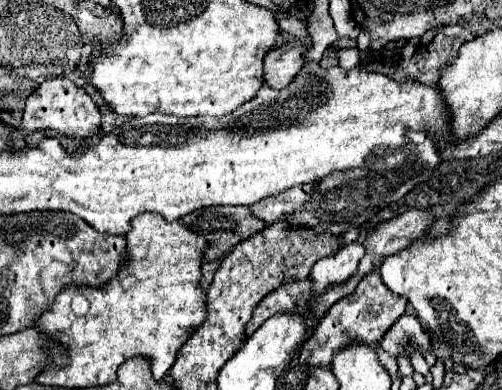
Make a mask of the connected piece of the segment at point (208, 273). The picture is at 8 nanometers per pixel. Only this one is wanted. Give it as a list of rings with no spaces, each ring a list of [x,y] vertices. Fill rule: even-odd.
[[[222,256],[220,260],[214,260],[214,262],[204,262],[204,264],[202,264],[202,278],[200,278],[200,288],[202,288],[202,290],[208,290],[208,286],[212,284],[212,278],[214,278],[216,270],[220,268],[222,260],[224,260],[224,256]]]

